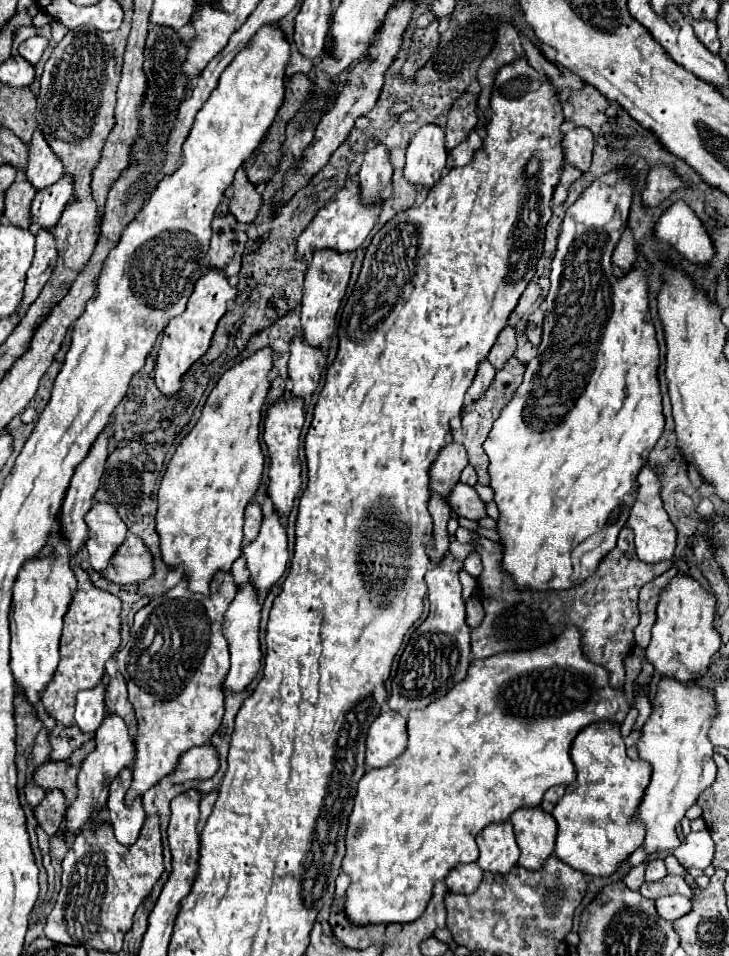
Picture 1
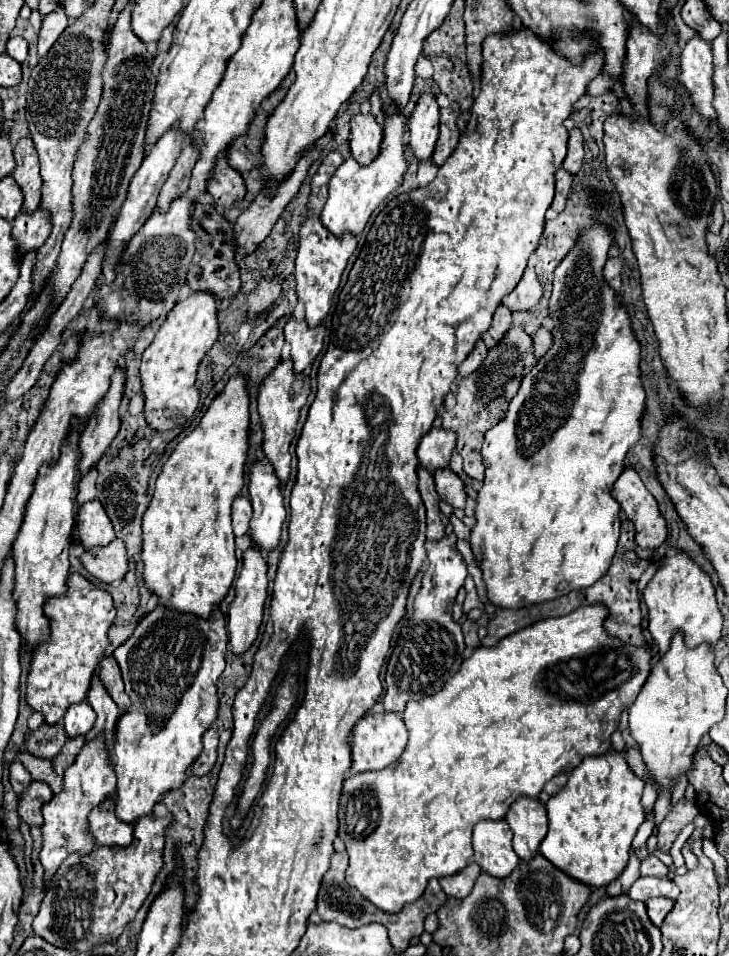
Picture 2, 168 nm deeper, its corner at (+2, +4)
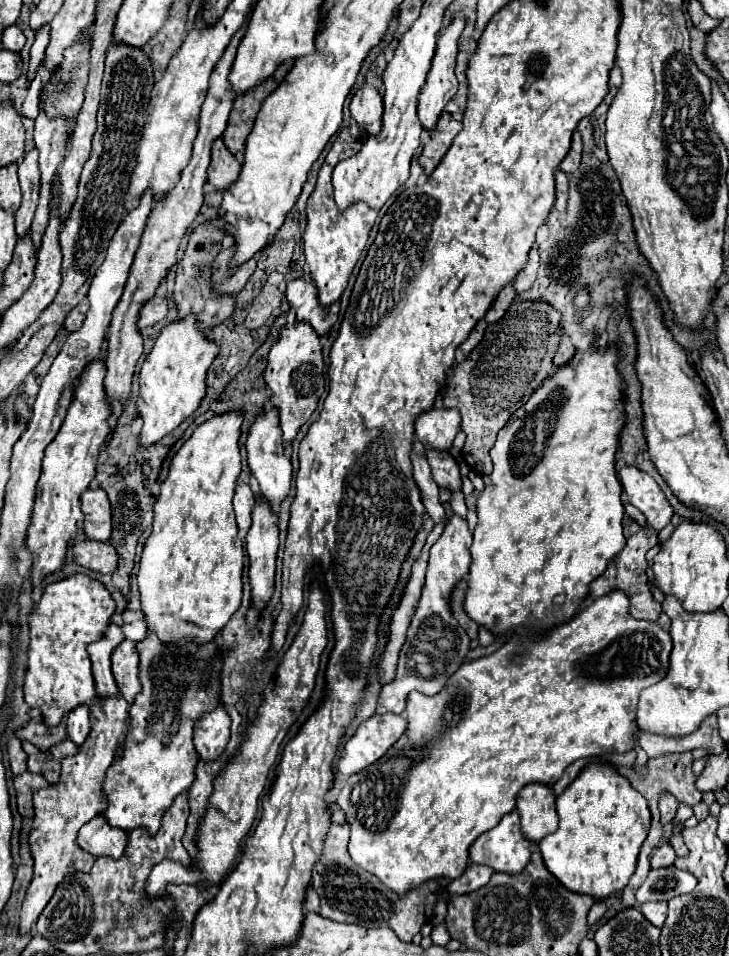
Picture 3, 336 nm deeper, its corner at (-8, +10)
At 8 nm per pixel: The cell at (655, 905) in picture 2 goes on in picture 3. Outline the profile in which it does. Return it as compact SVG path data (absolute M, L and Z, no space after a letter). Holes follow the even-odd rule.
M660 901L660 903L642 903L642 905L640 905L640 911L642 911L642 915L644 915L654 927L664 925L664 921L666 921L666 901Z

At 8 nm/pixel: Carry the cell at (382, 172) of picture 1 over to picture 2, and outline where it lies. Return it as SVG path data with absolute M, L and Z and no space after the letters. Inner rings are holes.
M356 115L352 117L352 133L350 133L350 149L352 157L360 165L370 165L378 153L382 143L382 127L376 123L372 115Z

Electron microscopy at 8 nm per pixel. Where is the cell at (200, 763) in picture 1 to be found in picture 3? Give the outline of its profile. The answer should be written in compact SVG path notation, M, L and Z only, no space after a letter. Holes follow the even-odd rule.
M222 703L200 715L194 725L194 747L202 759L216 759L230 739L230 717Z

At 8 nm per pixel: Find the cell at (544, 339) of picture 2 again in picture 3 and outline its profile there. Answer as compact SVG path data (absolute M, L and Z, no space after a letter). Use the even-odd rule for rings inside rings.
M564 335L564 337L562 337L562 341L560 341L560 349L558 349L556 357L554 357L554 365L556 365L556 367L562 367L562 365L570 363L570 359L574 357L574 353L576 353L576 349L574 349L574 345L572 345L570 337L568 337L568 335Z

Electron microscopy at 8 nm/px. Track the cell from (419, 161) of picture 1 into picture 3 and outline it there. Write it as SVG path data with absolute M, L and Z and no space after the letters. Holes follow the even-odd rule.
M458 11L458 13L454 13L452 21L444 25L444 29L440 33L440 39L438 39L438 45L436 45L436 55L432 59L432 67L428 71L428 79L426 79L426 85L420 91L420 101L418 101L418 119L420 119L420 123L426 129L432 129L432 125L436 125L442 109L446 107L446 103L458 91L458 81L456 81L456 75L454 75L454 65L456 65L456 55L458 55L458 39L460 39L460 35L464 31L464 25L466 25L466 19Z

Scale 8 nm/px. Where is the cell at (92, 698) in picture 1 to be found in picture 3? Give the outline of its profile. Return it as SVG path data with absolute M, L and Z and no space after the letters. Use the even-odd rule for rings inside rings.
M80 705L80 707L76 707L76 709L72 709L68 713L66 729L68 729L68 739L72 739L76 745L82 745L84 743L84 739L90 733L90 713L88 713L88 705Z

